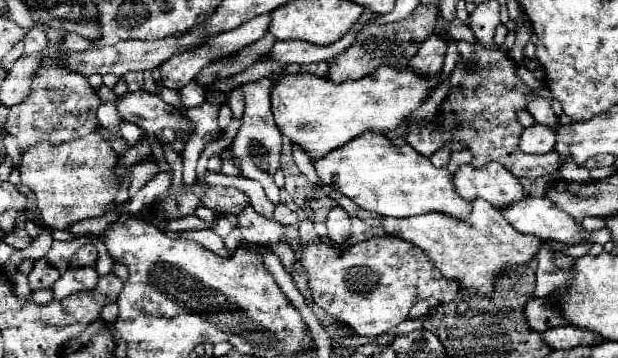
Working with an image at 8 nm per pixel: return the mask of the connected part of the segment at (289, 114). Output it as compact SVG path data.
M379 66L365 78L347 80L341 84L335 84L327 78L319 78L313 74L297 74L297 76L285 74L273 88L271 102L273 102L273 116L275 116L275 122L281 130L281 134L287 136L289 140L293 140L295 144L299 144L313 160L319 160L319 158L327 156L329 152L333 152L335 148L341 148L349 140L361 136L363 132L387 134L387 132L397 130L399 126L403 126L407 122L407 118L411 118L411 114L419 108L419 104L437 86L439 86L439 78L427 80L421 74L413 72L411 68L397 70L393 66Z

